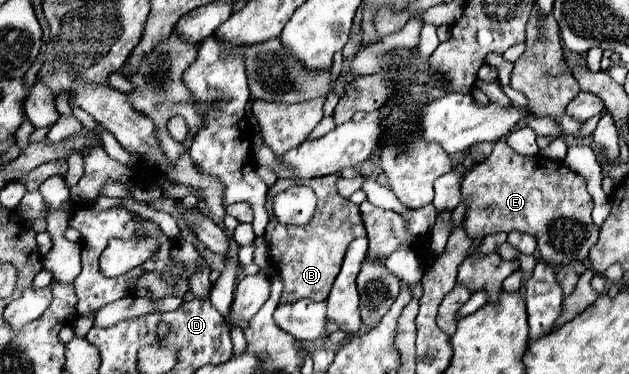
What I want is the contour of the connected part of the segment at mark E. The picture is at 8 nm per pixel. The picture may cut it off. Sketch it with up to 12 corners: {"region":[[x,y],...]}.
{"region":[[502,138],[460,184],[468,238],[528,232],[582,262],[600,228],[586,182]]}

